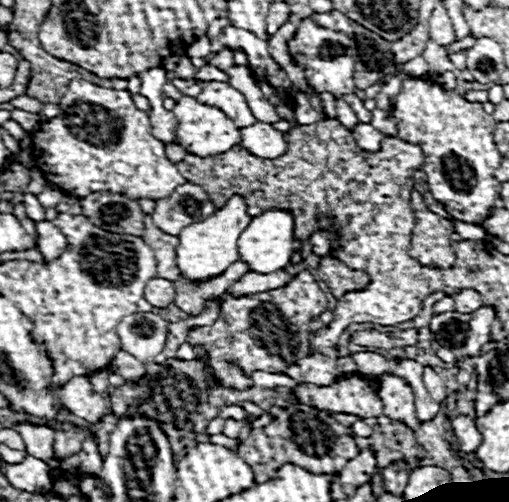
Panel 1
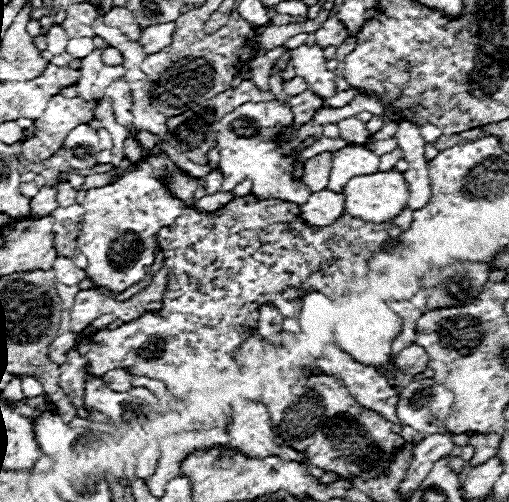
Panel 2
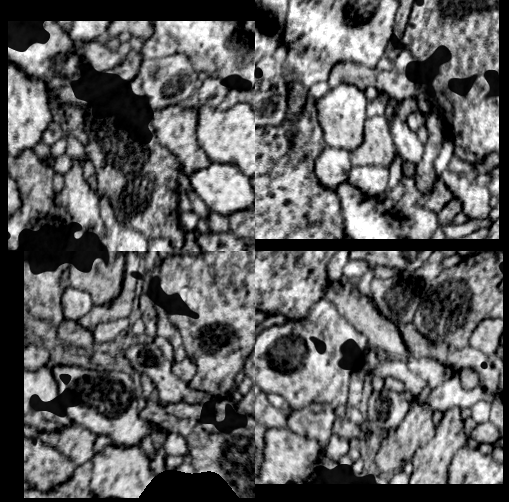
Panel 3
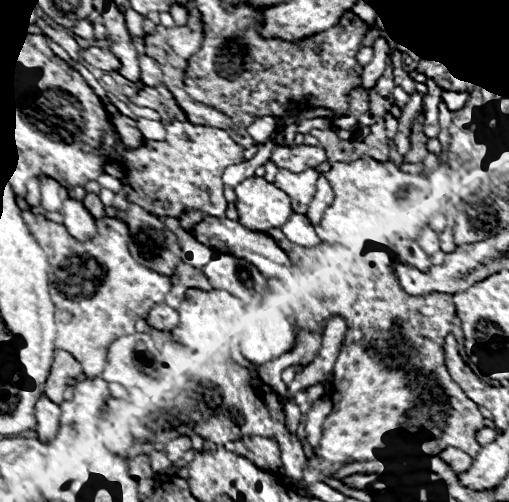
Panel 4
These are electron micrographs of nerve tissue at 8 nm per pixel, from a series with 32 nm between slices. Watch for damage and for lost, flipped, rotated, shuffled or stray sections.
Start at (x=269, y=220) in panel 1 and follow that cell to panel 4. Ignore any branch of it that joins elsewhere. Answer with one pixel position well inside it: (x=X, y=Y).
(x=269, y=334)

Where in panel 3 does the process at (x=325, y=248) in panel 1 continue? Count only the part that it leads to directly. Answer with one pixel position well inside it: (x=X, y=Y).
(x=223, y=245)

